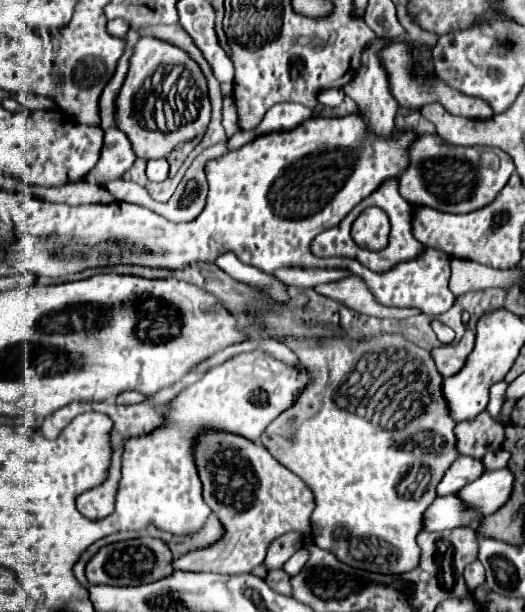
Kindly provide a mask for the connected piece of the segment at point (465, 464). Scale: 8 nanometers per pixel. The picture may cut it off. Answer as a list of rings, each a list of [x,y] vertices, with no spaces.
[[[459,457],[451,463],[451,467],[445,471],[441,483],[437,485],[437,495],[451,495],[457,493],[467,483],[475,481],[483,473],[483,463],[479,459],[471,457]]]

